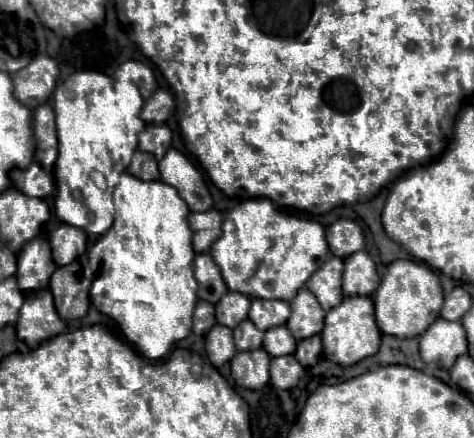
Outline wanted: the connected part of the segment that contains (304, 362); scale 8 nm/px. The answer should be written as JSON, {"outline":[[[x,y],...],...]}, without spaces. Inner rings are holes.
{"outline":[[[314,335],[314,337],[308,337],[308,339],[300,341],[294,355],[296,355],[296,359],[300,361],[302,367],[314,367],[322,357],[320,335]]]}

